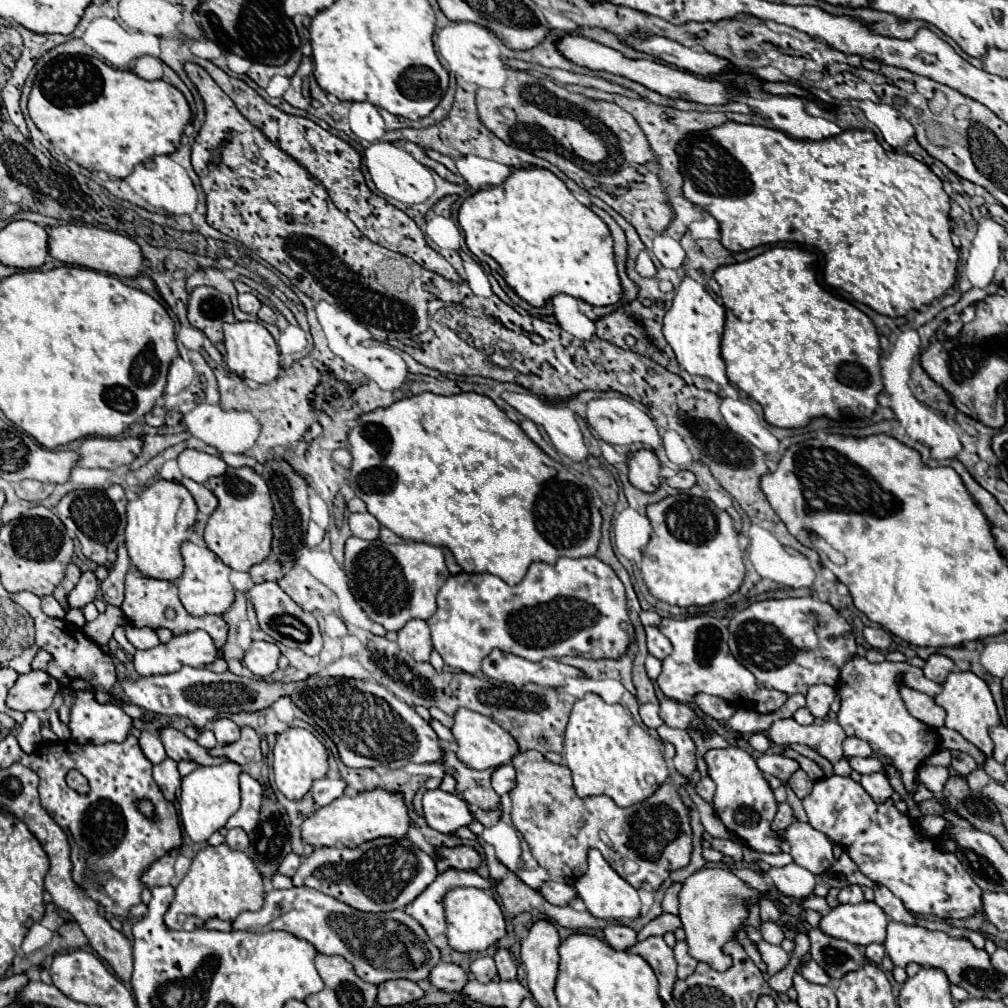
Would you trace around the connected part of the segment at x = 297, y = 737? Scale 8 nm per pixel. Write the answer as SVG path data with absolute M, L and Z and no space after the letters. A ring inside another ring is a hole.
M288 728L282 734L278 734L274 746L274 780L278 790L286 798L300 800L310 790L312 782L316 778L324 778L326 772L328 772L328 752L312 732L304 728Z

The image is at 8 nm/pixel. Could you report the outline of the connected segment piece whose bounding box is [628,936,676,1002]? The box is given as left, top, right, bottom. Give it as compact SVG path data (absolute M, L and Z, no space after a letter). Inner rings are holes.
M652 936L644 942L636 942L632 948L628 948L628 952L642 956L652 966L660 982L660 998L668 1002L676 982L676 960L672 948L664 942L662 936Z

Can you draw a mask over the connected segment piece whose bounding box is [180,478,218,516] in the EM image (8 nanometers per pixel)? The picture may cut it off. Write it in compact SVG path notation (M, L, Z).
M182 478L180 482L182 482L182 484L188 488L188 492L194 496L194 500L196 500L196 504L198 504L198 510L200 510L202 514L210 516L210 514L216 510L218 498L212 494L212 490L208 490L206 484L192 482L190 478Z

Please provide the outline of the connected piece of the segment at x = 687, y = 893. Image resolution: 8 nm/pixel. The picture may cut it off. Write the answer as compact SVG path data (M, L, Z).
M704 868L694 872L684 880L684 886L678 894L680 900L680 920L686 932L688 952L692 958L710 964L714 970L724 972L730 968L732 958L724 956L722 944L732 940L734 930L746 922L746 902L758 904L760 892L740 882L730 870L724 868Z

